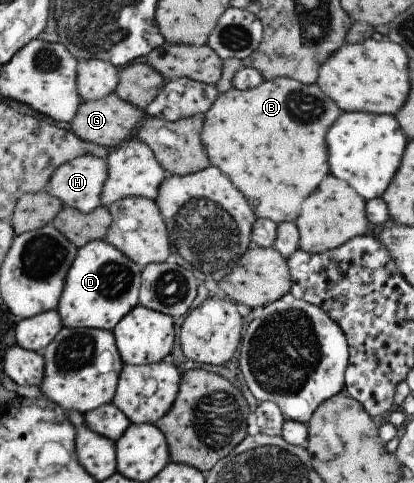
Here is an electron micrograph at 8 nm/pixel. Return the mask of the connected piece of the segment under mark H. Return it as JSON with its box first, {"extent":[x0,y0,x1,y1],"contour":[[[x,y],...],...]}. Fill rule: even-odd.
{"extent":[44,154,106,214],"contour":[[[88,154],[76,156],[69,162],[62,163],[50,174],[44,191],[58,198],[63,206],[74,208],[83,214],[90,213],[100,204],[99,195],[106,179],[106,166],[104,157],[97,158]]]}

